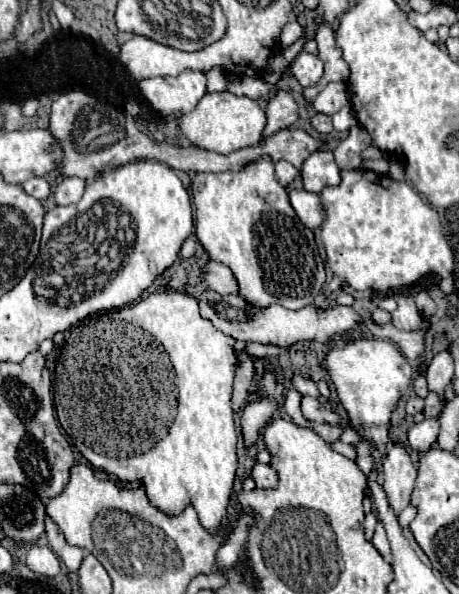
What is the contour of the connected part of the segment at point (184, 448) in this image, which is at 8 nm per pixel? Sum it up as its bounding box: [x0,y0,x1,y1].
[54,291,236,533]

